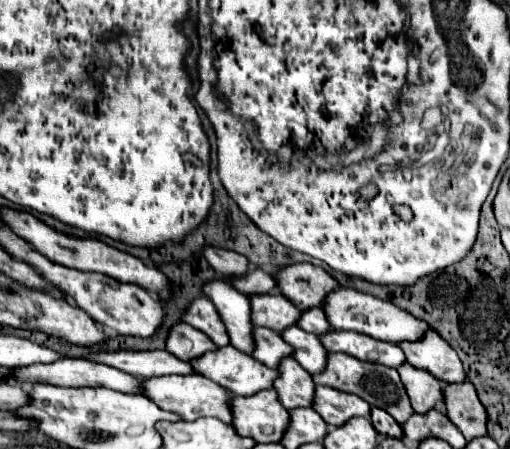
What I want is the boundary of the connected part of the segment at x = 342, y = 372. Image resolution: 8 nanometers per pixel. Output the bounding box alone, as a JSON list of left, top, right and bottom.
[315,352,413,424]

